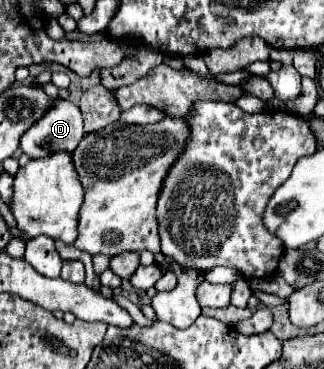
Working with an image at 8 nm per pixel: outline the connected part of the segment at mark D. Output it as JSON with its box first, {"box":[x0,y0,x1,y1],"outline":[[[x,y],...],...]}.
{"box":[21,99,83,159],"outline":[[[57,99],[53,101],[53,107],[49,107],[49,111],[25,131],[21,137],[21,149],[31,159],[59,151],[73,153],[83,135],[79,107],[67,99]]]}

